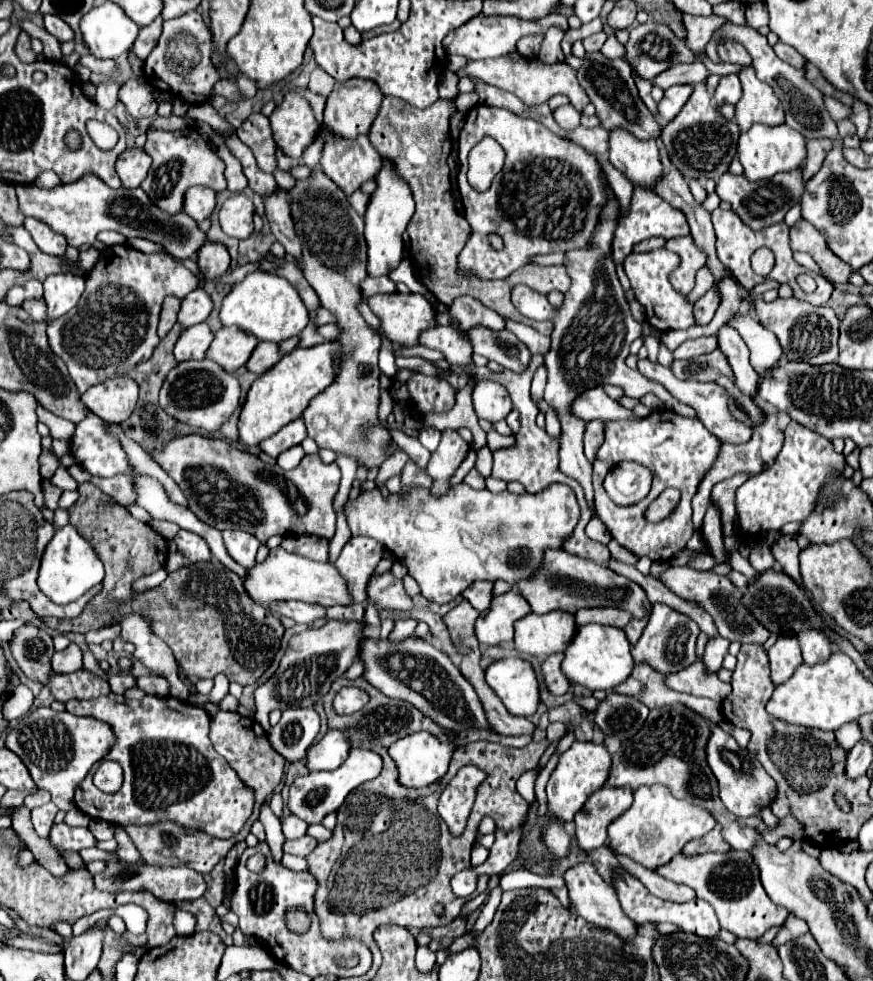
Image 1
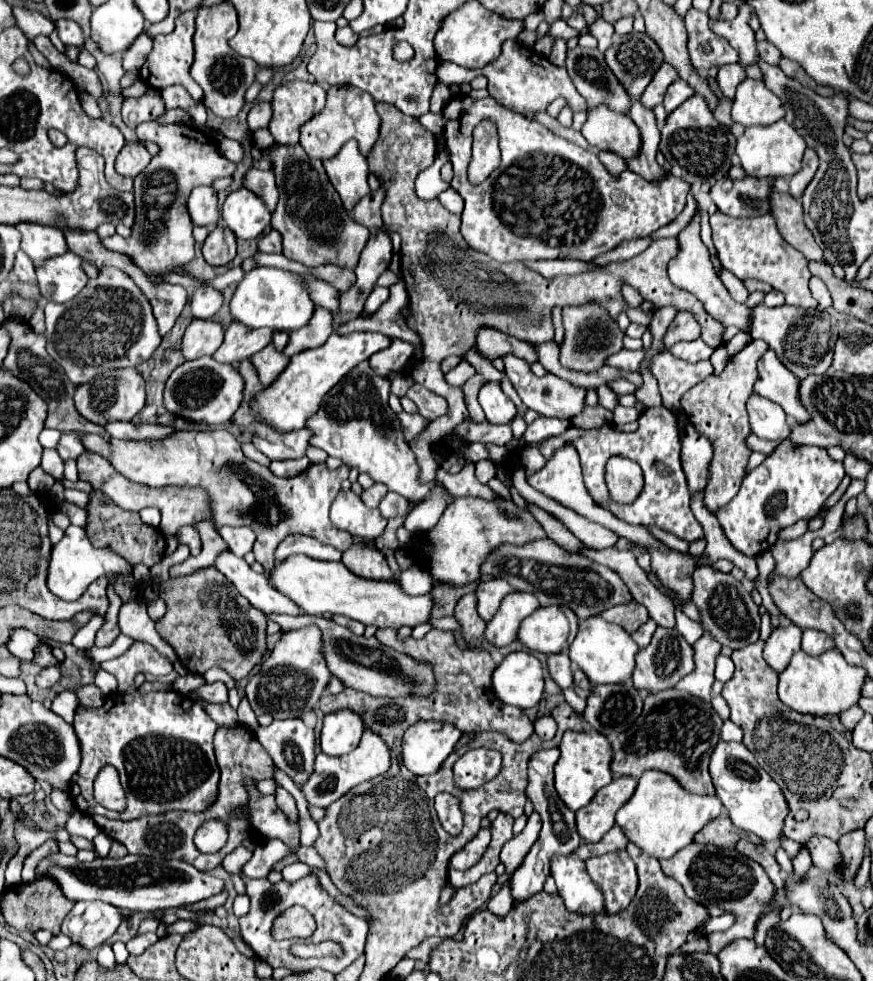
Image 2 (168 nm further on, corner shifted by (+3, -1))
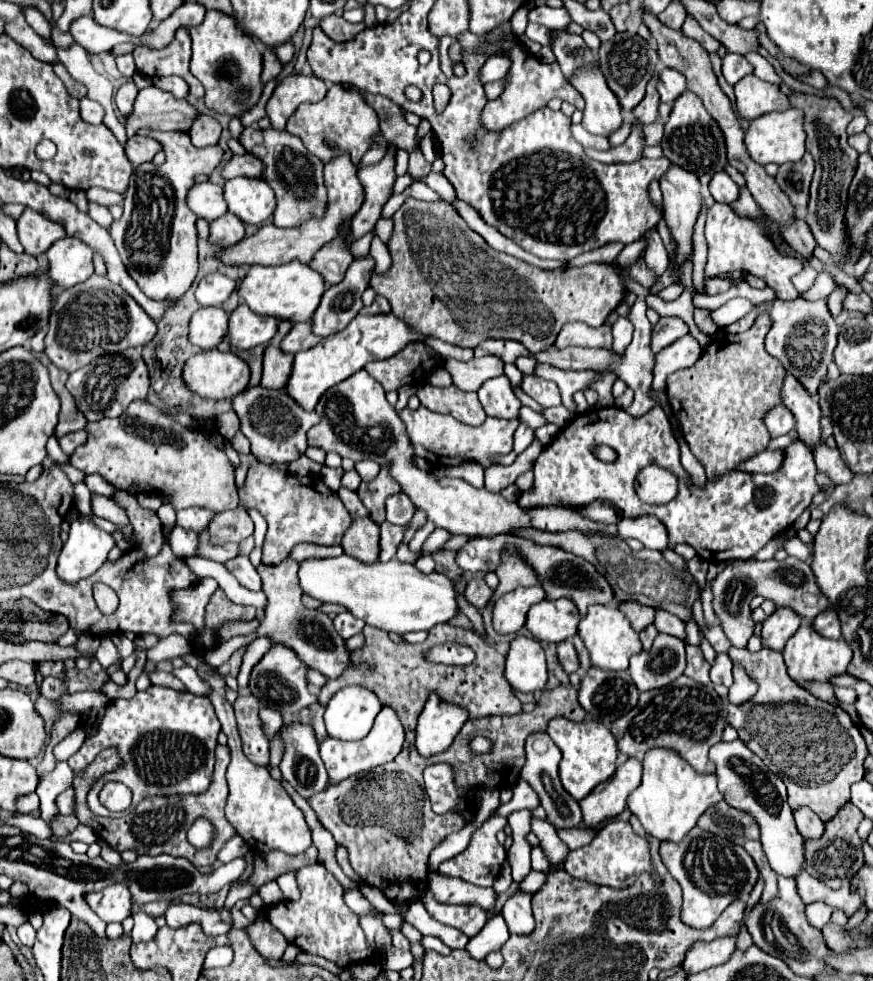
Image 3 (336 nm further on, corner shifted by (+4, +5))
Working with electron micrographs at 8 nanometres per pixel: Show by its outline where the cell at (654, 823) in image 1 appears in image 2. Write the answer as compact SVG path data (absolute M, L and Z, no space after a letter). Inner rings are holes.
M647 770L639 778L631 800L617 812L615 822L629 842L653 858L671 858L677 850L693 842L693 836L721 814L721 800L717 796L697 796L683 790L669 774Z

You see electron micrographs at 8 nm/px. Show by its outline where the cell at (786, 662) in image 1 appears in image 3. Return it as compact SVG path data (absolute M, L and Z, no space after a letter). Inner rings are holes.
M776 608L772 616L762 624L762 644L770 650L782 650L788 638L798 630L800 616L792 608Z

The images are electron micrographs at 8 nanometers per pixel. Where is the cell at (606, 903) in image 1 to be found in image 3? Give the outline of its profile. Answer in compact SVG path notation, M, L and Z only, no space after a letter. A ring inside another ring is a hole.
M532 816L532 832L540 838L540 846L544 848L550 864L564 862L568 856L568 848L564 842L556 836L556 828L548 820L540 820Z

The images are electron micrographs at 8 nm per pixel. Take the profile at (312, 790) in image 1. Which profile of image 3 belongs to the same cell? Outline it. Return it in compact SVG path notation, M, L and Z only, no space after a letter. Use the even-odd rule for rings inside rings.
M384 706L380 710L380 714L374 720L374 726L370 730L368 736L364 736L362 740L354 740L354 742L344 742L344 740L334 740L334 738L326 738L320 744L320 756L324 760L324 766L328 770L330 776L330 784L338 784L340 780L350 778L352 774L382 766L386 762L392 762L398 752L402 750L404 744L404 728L396 716L396 710L390 706Z

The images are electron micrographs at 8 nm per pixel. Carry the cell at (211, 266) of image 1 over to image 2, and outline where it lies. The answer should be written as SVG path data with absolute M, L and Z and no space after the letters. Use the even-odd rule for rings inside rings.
M215 228L203 242L203 258L211 266L225 266L235 258L235 236L227 228Z

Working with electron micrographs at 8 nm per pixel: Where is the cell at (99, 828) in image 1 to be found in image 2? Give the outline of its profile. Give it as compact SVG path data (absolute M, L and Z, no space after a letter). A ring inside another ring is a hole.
M99 832L99 834L95 836L93 844L95 844L97 854L103 858L103 856L107 856L107 852L109 852L109 848L111 848L111 838L109 838L105 832Z

